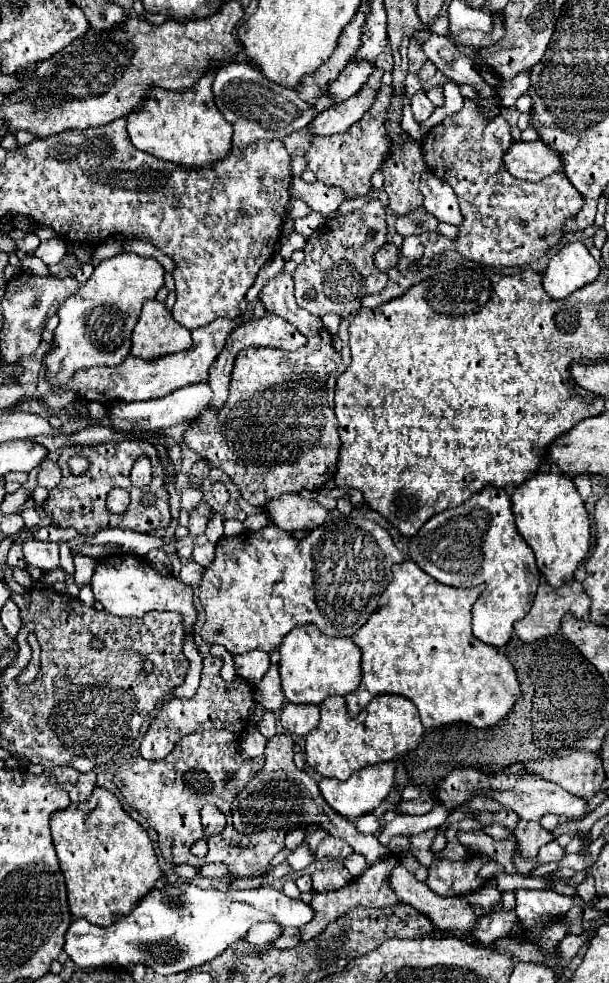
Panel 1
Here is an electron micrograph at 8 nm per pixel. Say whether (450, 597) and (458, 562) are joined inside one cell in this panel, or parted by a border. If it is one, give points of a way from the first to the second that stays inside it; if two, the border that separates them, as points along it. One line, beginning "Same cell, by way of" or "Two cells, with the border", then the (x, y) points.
Two cells, with the border (428, 574), (429, 576), (432, 576), (435, 580), (438, 580), (438, 583), (443, 583), (450, 587), (472, 588), (482, 585)

